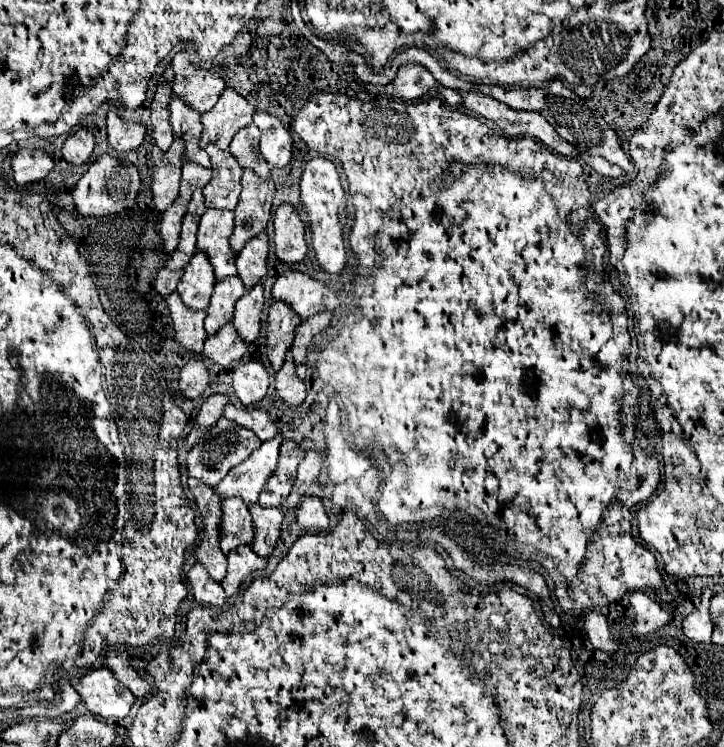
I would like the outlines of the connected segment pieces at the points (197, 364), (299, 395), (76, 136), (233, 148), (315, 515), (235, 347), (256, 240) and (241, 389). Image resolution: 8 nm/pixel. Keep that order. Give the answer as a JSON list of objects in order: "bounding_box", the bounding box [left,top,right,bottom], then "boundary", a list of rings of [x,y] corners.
[{"bounding_box":[178,358,208,398],"boundary":[[[192,358],[178,376],[178,384],[180,384],[180,392],[186,398],[200,398],[208,386],[208,370],[202,364],[202,360]]]},{"bounding_box":[276,352,306,406],"boundary":[[[290,352],[286,354],[284,366],[276,372],[276,394],[288,406],[300,406],[306,398],[306,386],[296,376],[296,366]]]},{"bounding_box":[62,128,94,166],"boundary":[[[80,128],[64,142],[62,158],[74,166],[80,166],[90,160],[92,150],[94,150],[94,136],[86,128]]]},{"bounding_box":[230,124,270,178],"boundary":[[[248,124],[246,128],[238,130],[232,144],[230,144],[230,152],[232,156],[236,156],[240,168],[250,168],[254,170],[256,176],[260,178],[268,178],[270,176],[270,166],[266,162],[262,162],[260,154],[258,154],[258,138],[260,138],[260,132],[254,124]]]},{"bounding_box":[296,498,328,530],"boundary":[[[304,498],[296,508],[296,522],[306,530],[326,530],[328,514],[320,498]]]},{"bounding_box":[202,324,248,368],"boundary":[[[226,324],[224,328],[218,330],[218,334],[214,338],[206,338],[202,356],[216,362],[222,368],[228,368],[230,364],[240,360],[246,354],[246,350],[248,350],[248,344],[244,344],[238,338],[234,326]]]},{"bounding_box":[236,232,268,290],"boundary":[[[262,232],[262,234],[254,236],[252,240],[248,240],[246,246],[236,254],[238,278],[242,280],[246,290],[256,286],[264,278],[264,274],[268,272],[266,256],[268,256],[266,232]]]},{"bounding_box":[234,362,268,406],"boundary":[[[246,362],[234,370],[234,392],[244,406],[256,404],[266,396],[268,372],[260,362]]]}]

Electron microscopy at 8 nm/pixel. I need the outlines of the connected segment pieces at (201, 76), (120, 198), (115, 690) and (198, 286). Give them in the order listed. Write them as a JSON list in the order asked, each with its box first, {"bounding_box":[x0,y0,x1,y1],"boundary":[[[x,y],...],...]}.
[{"bounding_box":[170,52,226,112],"boundary":[[[178,52],[170,64],[174,70],[172,98],[184,100],[196,112],[208,112],[218,102],[220,92],[226,88],[224,80],[210,70],[192,66],[186,52]]]},{"bounding_box":[72,154,140,216],"boundary":[[[104,154],[94,164],[90,164],[88,172],[78,180],[72,198],[74,206],[82,216],[116,216],[128,208],[132,208],[140,188],[140,176],[136,166],[122,166],[120,160]]]},{"bounding_box":[72,668,134,720],"boundary":[[[98,668],[84,674],[82,678],[74,678],[72,686],[82,696],[88,710],[94,716],[102,716],[104,720],[126,718],[134,704],[132,692],[118,684],[118,680],[106,668]]]},{"bounding_box":[178,252,214,310],"boundary":[[[196,252],[178,282],[178,294],[188,308],[206,310],[214,284],[214,270],[210,268],[208,258],[202,252]]]}]

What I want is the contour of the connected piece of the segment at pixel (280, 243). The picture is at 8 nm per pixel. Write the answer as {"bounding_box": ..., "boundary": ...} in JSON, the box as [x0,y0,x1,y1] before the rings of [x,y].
{"bounding_box":[274,204,306,264],"boundary":[[[284,204],[274,212],[274,254],[282,264],[296,264],[306,254],[304,222],[298,212]]]}

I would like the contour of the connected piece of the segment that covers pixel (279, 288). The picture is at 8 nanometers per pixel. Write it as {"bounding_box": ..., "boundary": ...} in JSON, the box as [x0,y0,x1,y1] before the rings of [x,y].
{"bounding_box":[272,270,338,320],"boundary":[[[290,270],[276,280],[272,286],[272,300],[286,302],[290,308],[302,318],[308,320],[310,316],[334,310],[338,306],[338,294],[328,290],[322,282],[310,278],[308,274]]]}

